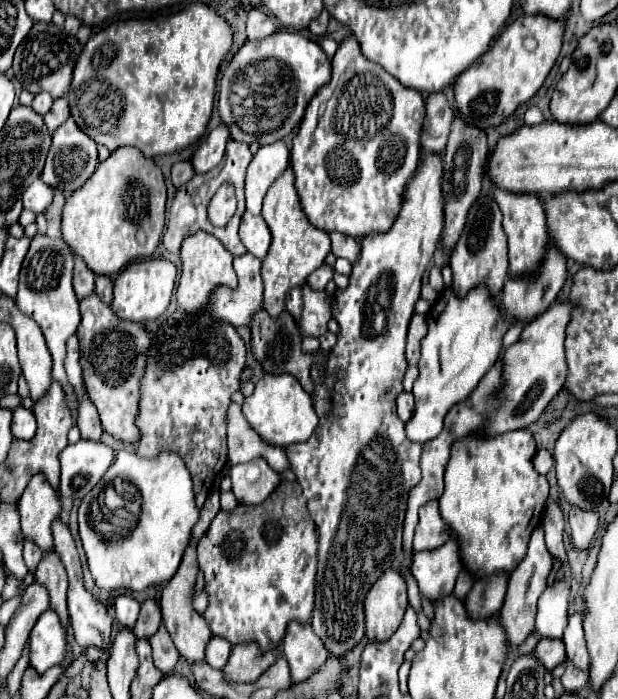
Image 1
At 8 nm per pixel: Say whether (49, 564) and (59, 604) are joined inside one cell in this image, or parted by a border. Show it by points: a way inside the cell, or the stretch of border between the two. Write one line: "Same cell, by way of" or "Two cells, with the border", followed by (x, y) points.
Same cell, by way of (58, 600)

